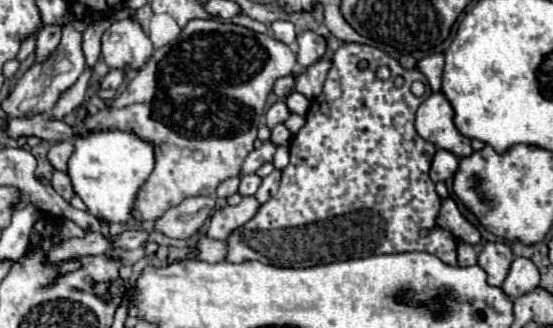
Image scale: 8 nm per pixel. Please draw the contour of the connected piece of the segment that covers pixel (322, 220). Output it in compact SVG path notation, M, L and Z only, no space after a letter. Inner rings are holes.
M343 43L331 59L323 93L309 107L307 123L291 139L291 161L281 171L279 191L259 207L253 219L237 227L227 237L225 261L243 263L253 259L273 263L275 267L313 267L377 253L425 251L447 265L457 265L457 239L449 231L435 227L441 199L435 193L435 183L429 179L429 167L437 149L433 143L421 139L413 125L415 111L429 93L429 83L421 71L403 69L393 57L377 47ZM361 59L369 61L369 69L359 71L357 63ZM381 65L391 69L391 77L387 81L377 77L377 69ZM397 75L405 79L403 87L395 87L393 79ZM413 81L425 83L427 93L423 97L415 97L411 93Z

